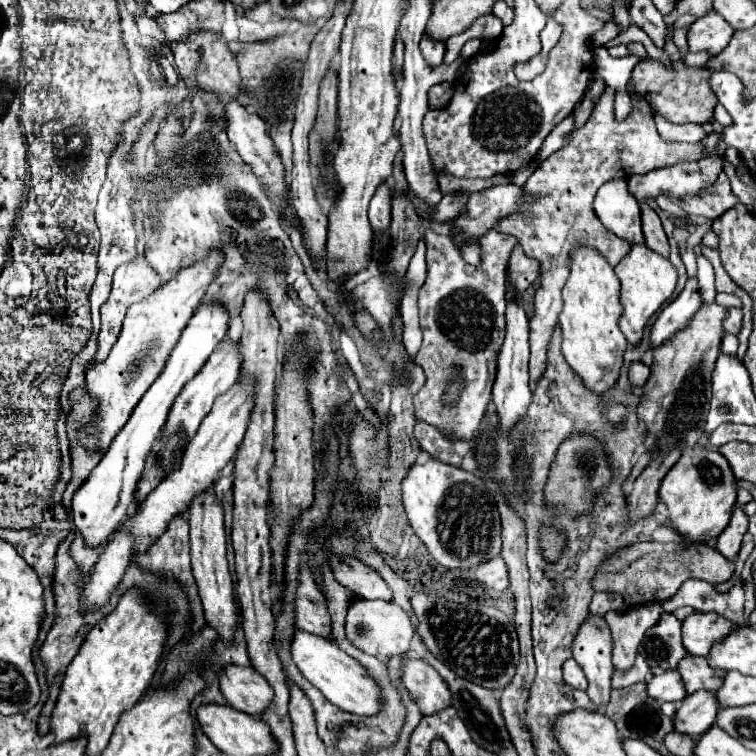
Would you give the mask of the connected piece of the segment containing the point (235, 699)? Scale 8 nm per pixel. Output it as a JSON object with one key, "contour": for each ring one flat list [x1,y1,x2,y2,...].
{"contour":[[229,664,217,676,219,690,225,696,227,704,241,712,261,714,273,698,271,686,263,676,253,672,253,668]]}

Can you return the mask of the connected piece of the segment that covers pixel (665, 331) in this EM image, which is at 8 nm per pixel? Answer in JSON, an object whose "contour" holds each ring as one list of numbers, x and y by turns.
{"contour":[[687,280,687,286,683,288,683,292,669,306,665,306,657,316,657,320,653,322,651,334,649,334,651,348,657,348,665,340,669,340,669,336,681,330,681,326,685,326,699,308,701,308,701,298,699,298,697,280]]}

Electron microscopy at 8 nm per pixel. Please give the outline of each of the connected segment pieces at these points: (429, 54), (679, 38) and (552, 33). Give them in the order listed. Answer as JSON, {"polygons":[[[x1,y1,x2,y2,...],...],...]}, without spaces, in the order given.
{"polygons":[[[423,38,421,40,421,54,425,56,427,64,441,64,443,62,443,54,445,54,445,44,443,42,435,42,431,38]],[[687,28,675,30,675,34,673,34,673,42,675,42,675,46,679,48,679,54,681,54,679,62,683,62,685,56,687,56,687,38,685,38,685,34,687,34]],[[555,20,549,22,549,26,543,28,543,32,541,32,541,42,543,42,543,50,545,50,545,52,549,52,549,48,559,40,561,32,563,32,563,28,561,28,561,24,557,24]]]}

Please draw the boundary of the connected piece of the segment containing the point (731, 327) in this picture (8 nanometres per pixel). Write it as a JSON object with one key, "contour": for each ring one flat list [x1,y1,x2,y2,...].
{"contour":[[729,308,729,316,725,316,725,332,737,334,741,330,741,308]]}

